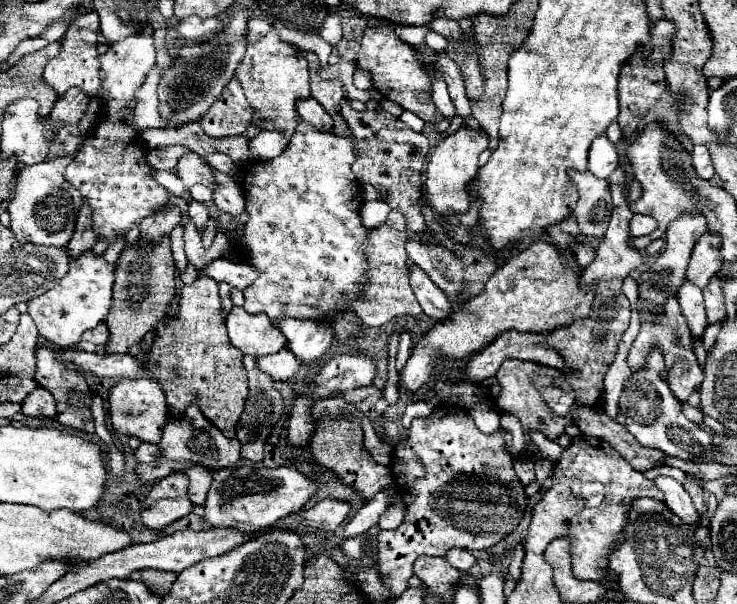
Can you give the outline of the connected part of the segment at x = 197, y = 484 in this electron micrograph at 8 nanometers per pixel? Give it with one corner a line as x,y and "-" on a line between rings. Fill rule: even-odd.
191,467
185,473
189,477
189,499
191,499
191,503
203,505
207,499
207,491
213,483
213,475
201,467

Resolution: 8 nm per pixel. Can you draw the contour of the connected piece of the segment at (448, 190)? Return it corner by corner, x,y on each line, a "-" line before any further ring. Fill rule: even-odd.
467,125
459,127
453,135
447,135
437,143
437,147
431,153
431,161
427,165
427,179
425,179
425,197
431,209
437,215
447,213
465,213
471,203
469,185
477,177
477,159
481,151
485,151
489,145
489,135
483,129
471,129

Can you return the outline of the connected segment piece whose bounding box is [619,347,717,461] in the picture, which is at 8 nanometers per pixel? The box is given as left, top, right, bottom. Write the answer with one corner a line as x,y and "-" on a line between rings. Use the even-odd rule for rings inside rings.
653,347
649,351
645,365
639,371
633,371
631,379
625,381
623,395
619,399
619,411
621,415
625,415
625,427
629,429
629,433
645,447
659,449
667,455
683,459
701,459
701,461
713,459
713,453
717,451
709,443
709,433
703,427
691,423
683,415
679,399
675,399
675,395
669,389
667,369
659,347

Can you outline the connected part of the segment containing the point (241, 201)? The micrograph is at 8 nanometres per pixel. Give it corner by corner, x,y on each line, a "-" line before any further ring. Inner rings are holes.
213,169
213,175
215,175
215,191
213,191
215,205
221,211
229,213
231,217
237,217
239,213
243,213
243,209
245,209
245,197
241,193
239,183
235,183
231,175
219,173
215,169

